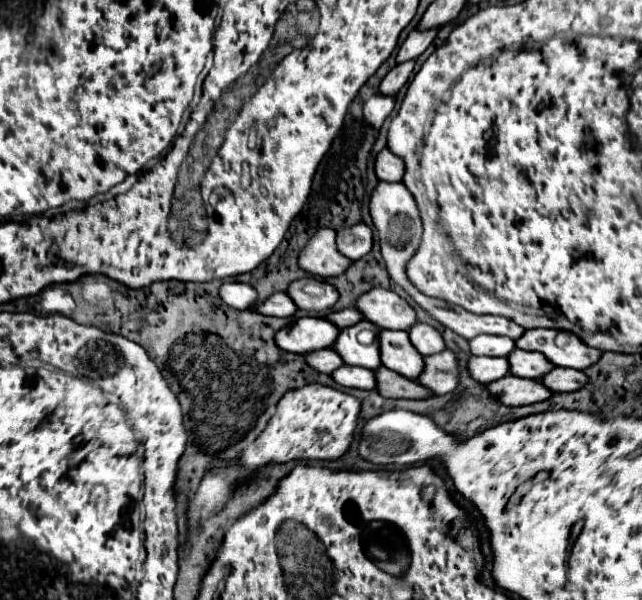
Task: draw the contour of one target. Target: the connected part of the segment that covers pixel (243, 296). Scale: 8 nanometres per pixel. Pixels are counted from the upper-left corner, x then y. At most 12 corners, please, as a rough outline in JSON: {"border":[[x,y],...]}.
{"border":[[241,282],[221,284],[219,296],[229,308],[247,310],[257,292]]}

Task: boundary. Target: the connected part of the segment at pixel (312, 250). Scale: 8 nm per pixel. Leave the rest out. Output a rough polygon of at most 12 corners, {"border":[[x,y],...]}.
{"border":[[319,228],[297,264],[327,278],[343,274],[351,260],[335,248],[335,232]]}

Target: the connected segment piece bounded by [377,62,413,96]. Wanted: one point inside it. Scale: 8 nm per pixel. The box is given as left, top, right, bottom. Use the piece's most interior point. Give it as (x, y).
(398, 76)

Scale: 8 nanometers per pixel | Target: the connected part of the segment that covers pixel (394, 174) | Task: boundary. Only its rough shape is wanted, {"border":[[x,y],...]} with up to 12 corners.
{"border":[[387,148],[375,158],[375,176],[383,182],[403,178],[403,160]]}

